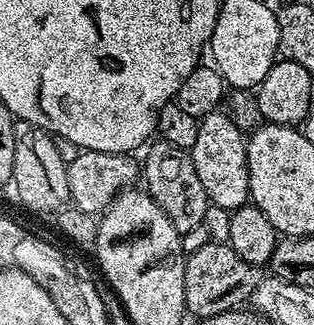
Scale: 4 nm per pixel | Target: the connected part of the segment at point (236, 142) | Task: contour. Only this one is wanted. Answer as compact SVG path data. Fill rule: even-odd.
M215 111L201 118L196 143L188 152L210 204L233 211L250 201L246 137L226 114Z

